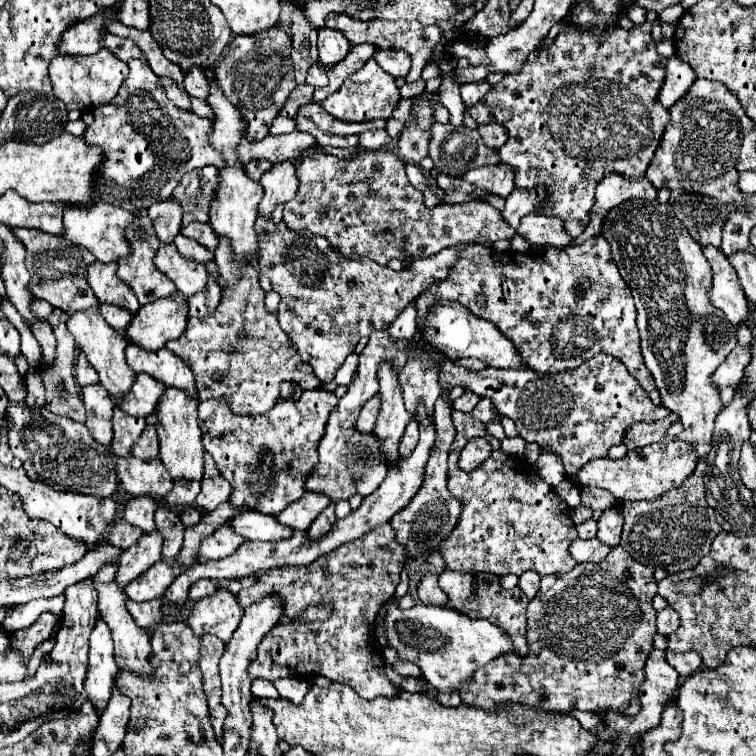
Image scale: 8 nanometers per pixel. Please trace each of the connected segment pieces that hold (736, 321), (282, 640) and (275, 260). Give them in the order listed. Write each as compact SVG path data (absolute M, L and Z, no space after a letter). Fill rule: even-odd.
M715 246L703 248L703 254L713 268L713 288L711 288L713 306L719 308L733 326L745 324L749 316L749 306L735 268L729 264L727 256L721 254Z
M381 524L377 530L369 530L369 534L331 550L311 566L287 566L261 574L255 586L237 594L237 602L249 606L249 602L257 602L257 598L269 592L279 592L285 602L285 614L263 638L257 662L253 662L249 674L271 682L277 678L305 678L309 684L317 676L327 676L333 682L351 686L365 700L377 696L395 698L399 688L385 676L383 652L375 638L375 620L381 602L385 602L389 594L395 594L405 560L405 546L395 540L391 524ZM313 602L333 602L333 618L307 626L285 622L285 618L301 612Z
M259 214L255 222L255 232L259 236L259 266L261 274L265 274L271 280L271 288L281 296L277 320L279 326L291 336L291 340L297 346L297 352L301 354L303 362L307 362L317 378L321 382L331 382L335 378L337 368L345 362L345 358L355 350L357 342L363 336L373 334L373 330L389 328L395 318L403 312L403 308L419 298L421 292L425 292L425 286L429 282L445 280L449 274L449 266L453 266L453 258L457 258L457 250L461 246L455 246L453 250L441 250L435 256L419 258L413 262L413 270L401 270L395 272L387 266L379 266L371 258L345 258L333 246L327 242L327 238L319 234L311 234L309 230L291 230L285 222L273 222L269 216Z

